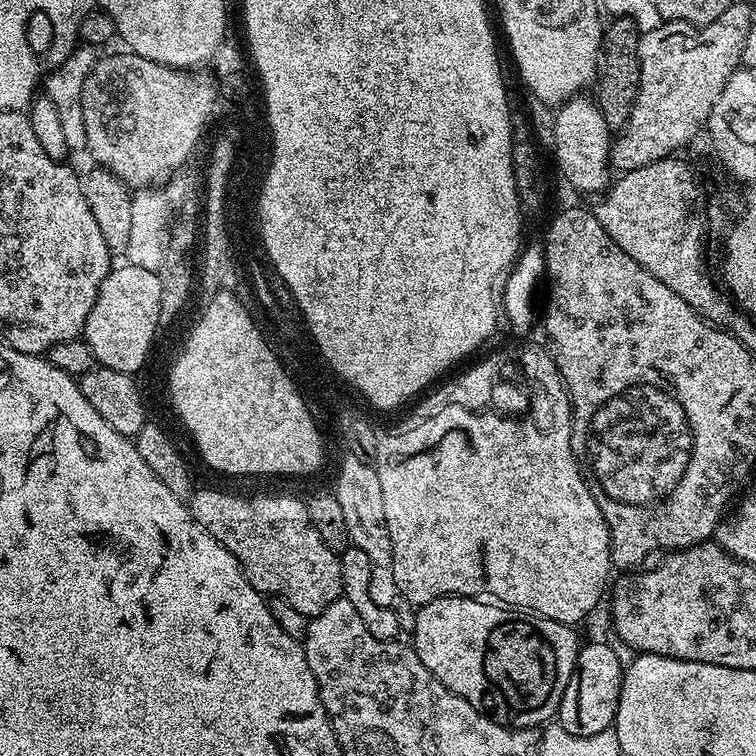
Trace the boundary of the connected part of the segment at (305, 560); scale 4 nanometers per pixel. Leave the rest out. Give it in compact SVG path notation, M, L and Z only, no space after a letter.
M197 487L190 497L190 511L197 524L202 525L227 552L234 554L234 558L240 564L240 569L244 571L244 577L257 592L267 594L269 597L281 596L286 602L290 602L290 606L294 606L294 610L298 610L298 614L309 618L322 614L322 610L326 610L330 602L341 599L344 587L342 586L340 557L330 550L330 546L326 546L326 542L322 542L322 538L318 538L318 530L314 530L314 522L310 522L308 506L303 499L299 500L296 496L231 496L230 493L219 492L216 488Z

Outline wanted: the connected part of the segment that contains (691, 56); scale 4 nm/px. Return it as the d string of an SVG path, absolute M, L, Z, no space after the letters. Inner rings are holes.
M744 2L730 6L719 18L709 24L687 24L681 20L662 22L654 30L643 33L638 42L640 59L640 84L631 115L625 127L620 130L610 145L611 167L626 173L638 166L638 162L653 164L669 159L680 148L688 145L707 125L714 102L722 94L727 80L742 64L742 50L746 46L746 34L754 23L752 8Z

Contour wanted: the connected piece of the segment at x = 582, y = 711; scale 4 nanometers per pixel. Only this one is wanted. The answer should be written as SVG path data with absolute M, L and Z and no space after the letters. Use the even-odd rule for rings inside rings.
M596 640L579 649L570 682L560 699L559 727L575 736L589 736L609 731L616 723L616 711L626 668L620 656L608 644Z

